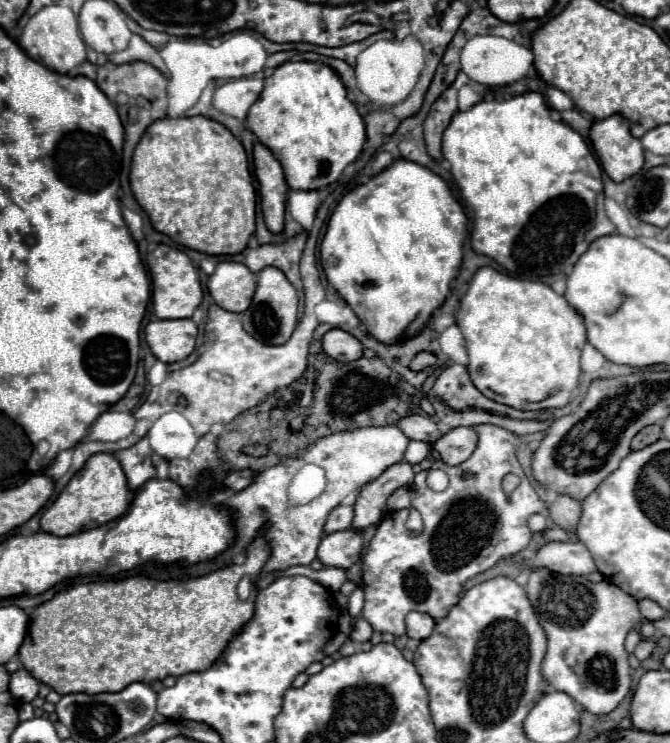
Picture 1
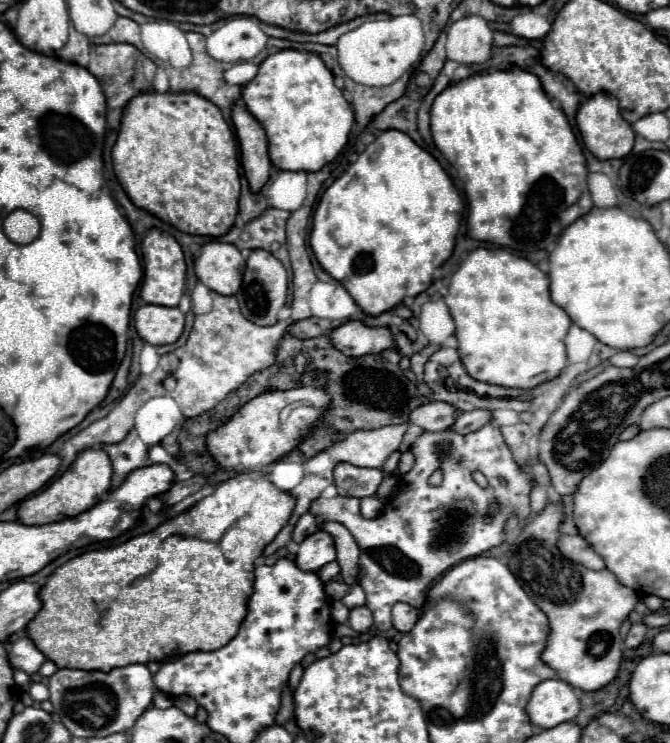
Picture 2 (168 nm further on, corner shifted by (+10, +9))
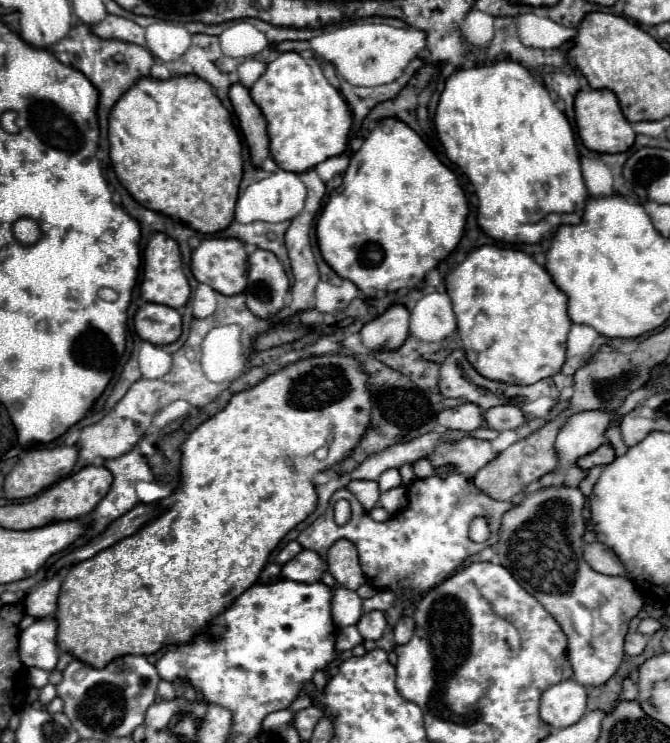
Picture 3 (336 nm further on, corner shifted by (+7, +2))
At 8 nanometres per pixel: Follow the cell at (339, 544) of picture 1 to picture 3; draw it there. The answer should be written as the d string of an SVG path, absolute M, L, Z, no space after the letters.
M303 549L299 555L295 555L289 563L283 565L281 575L291 581L301 583L315 583L321 579L321 575L327 571L327 561L317 551Z

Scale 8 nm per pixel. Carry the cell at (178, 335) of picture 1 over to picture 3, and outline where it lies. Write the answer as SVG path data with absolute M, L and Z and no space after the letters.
M145 303L133 321L137 335L153 345L169 345L181 335L181 315L171 307Z

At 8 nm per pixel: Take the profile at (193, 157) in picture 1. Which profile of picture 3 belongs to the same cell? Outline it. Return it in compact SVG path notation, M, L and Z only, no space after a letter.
M183 75L169 81L155 81L149 77L135 83L111 109L109 145L111 163L119 183L143 207L163 213L205 235L223 231L233 223L243 175L243 147L231 113L219 103L217 95L203 83L203 79Z

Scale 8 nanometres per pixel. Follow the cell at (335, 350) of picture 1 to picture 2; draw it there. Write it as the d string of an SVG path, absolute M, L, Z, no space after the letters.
M350 320L330 332L334 346L346 356L380 354L384 350L398 350L394 334L386 326L366 326L364 322Z

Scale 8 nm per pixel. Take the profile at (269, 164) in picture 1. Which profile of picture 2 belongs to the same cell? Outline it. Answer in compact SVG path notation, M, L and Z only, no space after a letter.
M236 102L232 110L232 122L236 128L236 136L242 152L242 168L250 182L250 188L260 190L270 178L270 158L268 158L268 142L266 132L260 122L246 110L242 102Z

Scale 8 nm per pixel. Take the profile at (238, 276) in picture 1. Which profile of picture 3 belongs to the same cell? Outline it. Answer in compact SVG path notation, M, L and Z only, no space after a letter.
M203 239L193 251L191 271L199 283L207 283L221 295L237 295L247 285L247 253L239 239Z

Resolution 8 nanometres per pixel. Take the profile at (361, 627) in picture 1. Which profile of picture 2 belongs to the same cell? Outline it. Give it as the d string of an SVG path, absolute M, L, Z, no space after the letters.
M366 606L352 608L352 610L350 610L350 620L348 620L348 624L350 624L356 632L368 632L368 630L374 626L372 612L370 612Z

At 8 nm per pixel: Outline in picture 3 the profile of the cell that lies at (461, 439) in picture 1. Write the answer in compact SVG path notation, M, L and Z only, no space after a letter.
M499 405L491 407L491 411L485 411L483 415L485 427L493 431L505 431L505 429L517 429L525 423L525 417L519 407L515 405Z

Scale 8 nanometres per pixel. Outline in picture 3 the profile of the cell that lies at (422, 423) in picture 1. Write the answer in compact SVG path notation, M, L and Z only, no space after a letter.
M463 403L453 409L443 409L437 415L437 423L443 429L471 433L473 429L483 425L483 411L481 407L475 407L473 403Z

